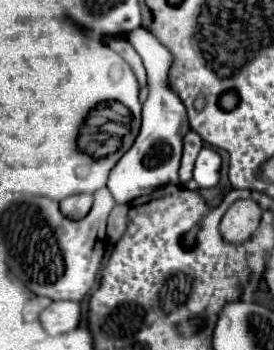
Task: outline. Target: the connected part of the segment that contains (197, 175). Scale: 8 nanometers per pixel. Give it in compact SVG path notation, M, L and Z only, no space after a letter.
M202 148L194 166L194 180L200 188L212 188L220 180L220 156L212 148Z

